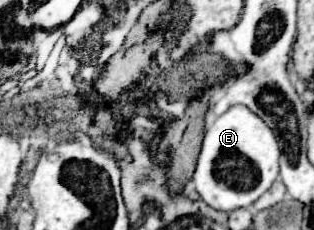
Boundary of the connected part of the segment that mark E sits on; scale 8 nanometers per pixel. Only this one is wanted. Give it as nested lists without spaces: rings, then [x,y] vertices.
[[[237,105],[217,117],[205,131],[193,183],[201,199],[217,211],[253,205],[279,177],[279,143],[273,131],[249,109]]]

